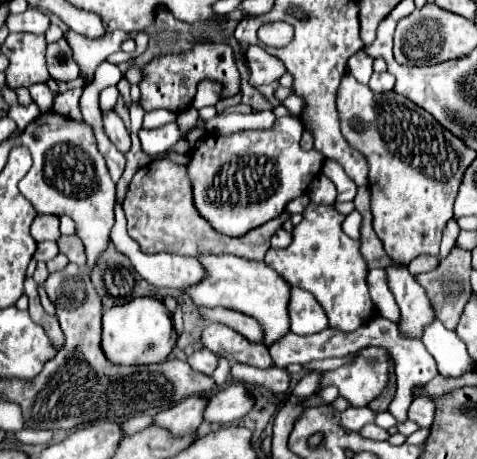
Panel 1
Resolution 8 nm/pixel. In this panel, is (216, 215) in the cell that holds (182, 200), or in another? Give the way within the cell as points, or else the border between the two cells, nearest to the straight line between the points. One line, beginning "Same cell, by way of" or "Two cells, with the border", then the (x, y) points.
Two cells, with the border (188, 174), (193, 186), (194, 204), (200, 215), (203, 216), (203, 219), (210, 222), (215, 231), (234, 237)

